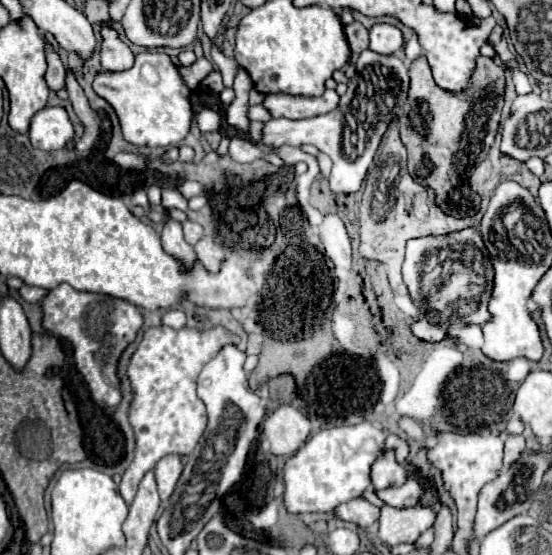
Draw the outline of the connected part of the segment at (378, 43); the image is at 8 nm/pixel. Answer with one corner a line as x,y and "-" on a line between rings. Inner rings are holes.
375,24
369,30
369,38
371,38
369,50
377,54
393,54
403,46
401,30
391,24

